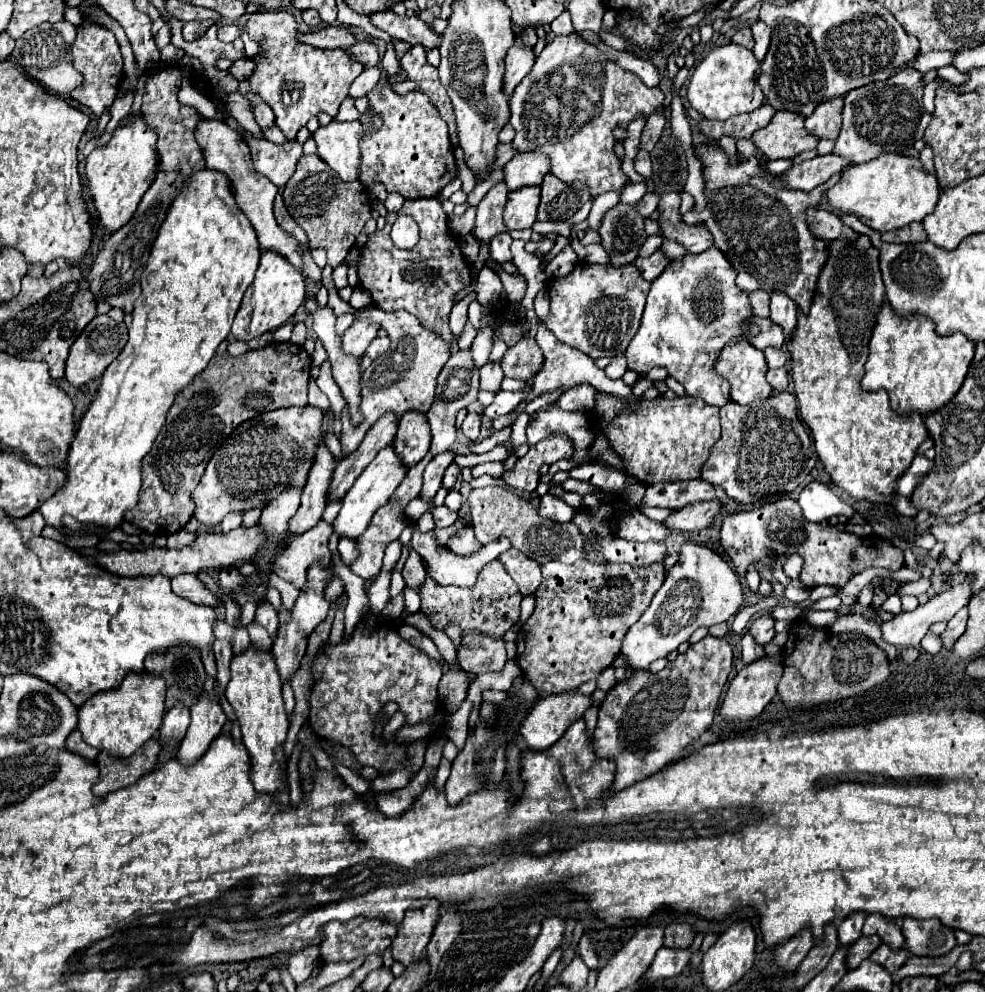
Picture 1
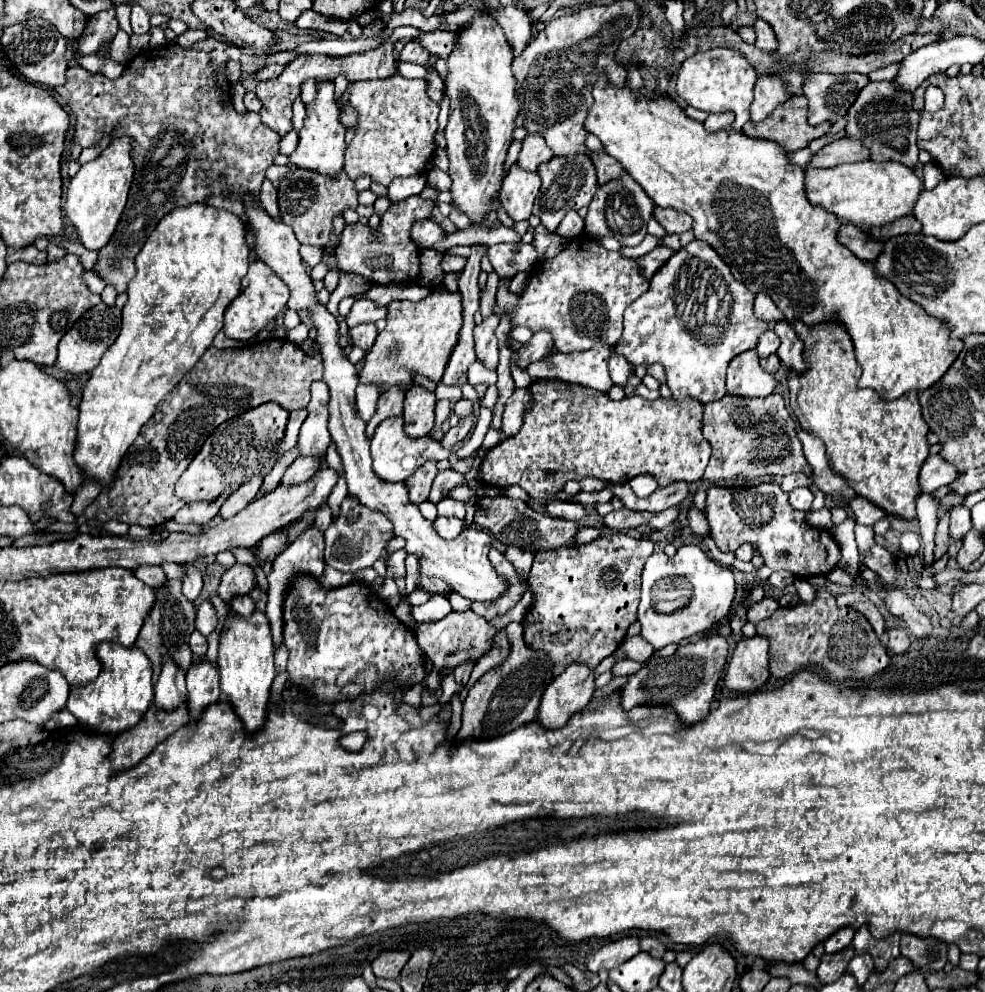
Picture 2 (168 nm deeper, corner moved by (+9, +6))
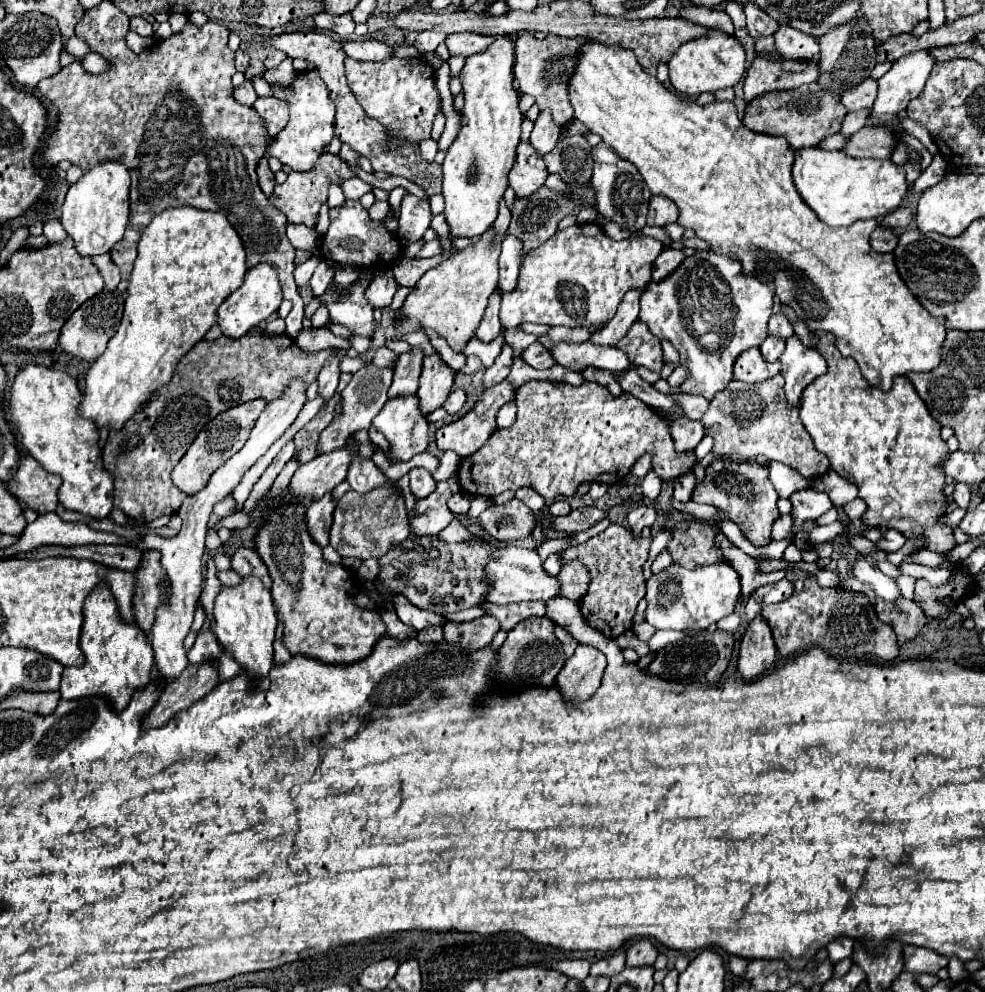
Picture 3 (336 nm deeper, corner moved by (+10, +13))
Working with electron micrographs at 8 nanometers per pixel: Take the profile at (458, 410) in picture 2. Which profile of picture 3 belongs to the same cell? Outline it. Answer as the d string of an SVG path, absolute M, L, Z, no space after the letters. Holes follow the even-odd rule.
M458 388L458 390L452 390L452 392L448 394L448 398L446 398L446 402L442 404L442 408L444 408L448 414L456 414L456 412L462 410L464 402L466 402L466 394L464 394L464 390Z

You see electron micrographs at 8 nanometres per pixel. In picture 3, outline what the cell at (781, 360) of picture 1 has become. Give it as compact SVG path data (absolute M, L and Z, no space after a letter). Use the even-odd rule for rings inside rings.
M778 312L770 318L770 324L768 324L768 334L776 334L780 338L790 338L794 334L794 328L790 324L790 320L786 318L786 314Z

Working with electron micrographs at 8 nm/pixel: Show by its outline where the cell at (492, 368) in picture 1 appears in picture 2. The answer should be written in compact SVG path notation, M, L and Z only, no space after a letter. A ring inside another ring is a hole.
M493 314L491 317L485 317L483 323L475 327L477 361L491 371L497 369L497 361L499 361L499 341L495 337L495 329L499 322L499 315Z

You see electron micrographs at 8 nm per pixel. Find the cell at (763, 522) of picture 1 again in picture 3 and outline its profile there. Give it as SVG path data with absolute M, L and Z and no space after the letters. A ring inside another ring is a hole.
M714 460L704 470L704 482L698 484L692 492L692 500L698 504L712 504L718 510L726 512L732 522L736 522L744 536L754 546L766 546L770 542L770 528L780 516L776 508L778 494L768 480L768 468L758 462L732 462L732 460Z

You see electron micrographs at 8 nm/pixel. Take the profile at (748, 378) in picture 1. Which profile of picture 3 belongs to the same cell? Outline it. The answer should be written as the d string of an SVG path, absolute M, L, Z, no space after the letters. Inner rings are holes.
M750 348L736 360L734 366L734 380L756 384L764 382L780 372L780 362L766 362L758 348Z

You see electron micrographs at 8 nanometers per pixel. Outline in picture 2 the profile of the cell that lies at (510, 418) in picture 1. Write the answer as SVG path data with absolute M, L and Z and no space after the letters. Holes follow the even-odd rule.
M391 417L387 421L383 421L377 429L375 435L371 439L371 457L373 457L373 471L381 481L389 481L389 483L397 483L397 481L405 481L419 465L423 465L427 459L449 459L449 449L443 449L439 445L439 441L435 441L433 437L421 437L421 439L411 439L405 437L403 431L403 417Z

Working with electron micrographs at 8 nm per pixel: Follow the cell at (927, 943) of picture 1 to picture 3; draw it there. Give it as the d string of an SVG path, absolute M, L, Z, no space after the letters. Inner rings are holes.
M904 946L904 970L910 974L936 974L948 966L948 958L918 946Z

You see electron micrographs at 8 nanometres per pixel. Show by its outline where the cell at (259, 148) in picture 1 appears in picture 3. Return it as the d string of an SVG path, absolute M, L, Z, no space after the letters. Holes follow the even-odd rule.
M188 22L182 32L152 44L140 56L136 56L128 48L126 60L116 66L110 64L110 68L98 76L88 74L80 62L72 62L52 78L44 78L44 82L38 84L38 92L46 96L58 110L58 124L46 140L46 146L42 150L42 164L54 166L60 160L68 160L88 172L100 162L116 160L128 168L132 176L130 222L124 238L110 252L112 262L122 272L122 280L130 278L136 258L136 246L144 228L148 226L148 218L152 220L168 206L194 206L200 210L222 212L244 242L248 268L266 262L278 272L284 298L294 302L290 314L284 320L286 336L296 340L302 330L304 302L292 278L294 246L286 238L288 222L284 214L280 214L280 210L276 210L262 194L256 176L256 162L260 160L260 156L264 156L264 146L268 146L270 138L264 134L262 118L252 112L252 108L242 106L232 98L234 72L234 52L228 48L228 28L218 22L206 22L204 26Z

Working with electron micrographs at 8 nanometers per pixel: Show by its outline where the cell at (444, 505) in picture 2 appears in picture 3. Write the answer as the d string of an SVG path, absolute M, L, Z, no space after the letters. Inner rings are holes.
M458 492L458 494L454 494L454 496L448 500L448 508L450 508L454 514L464 516L464 514L468 514L468 510L470 510L470 498L464 496L462 492Z

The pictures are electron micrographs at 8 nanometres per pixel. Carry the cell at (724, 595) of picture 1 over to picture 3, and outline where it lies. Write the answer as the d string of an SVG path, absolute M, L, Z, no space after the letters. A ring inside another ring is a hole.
M724 564L702 566L696 570L668 566L660 574L652 574L646 582L646 602L646 622L652 624L656 630L704 630L736 610L740 602L740 576L732 566Z

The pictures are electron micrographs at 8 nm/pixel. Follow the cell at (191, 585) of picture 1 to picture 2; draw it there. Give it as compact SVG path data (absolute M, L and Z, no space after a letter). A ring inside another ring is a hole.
M149 567L149 569L139 569L135 573L137 579L141 579L143 583L151 585L151 587L161 587L167 583L167 577L163 573L163 569L157 569L157 567Z

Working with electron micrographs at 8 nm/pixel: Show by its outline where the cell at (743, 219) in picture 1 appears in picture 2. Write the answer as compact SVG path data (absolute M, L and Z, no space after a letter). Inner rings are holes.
M601 77L593 89L593 97L595 97L595 103L593 107L589 109L589 115L587 115L587 121L585 121L585 129L593 135L597 135L601 139L601 143L605 145L607 153L611 157L615 157L623 167L625 171L645 189L645 193L655 201L655 205L663 203L661 207L673 207L677 211L683 211L683 213L689 213L693 217L693 231L695 231L695 237L701 239L701 241L707 241L719 255L721 259L731 267L731 273L737 281L741 281L747 289L751 289L753 293L769 293L775 301L775 305L785 313L785 317L789 321L795 321L795 319L801 319L805 325L813 325L817 321L825 321L825 317L829 317L829 313L837 313L837 317L841 317L841 321L845 321L845 327L849 329L849 335L853 337L853 345L855 345L855 357L863 369L863 375L859 379L859 389L865 389L865 387L871 387L879 393L879 397L887 399L887 401L893 401L901 395L905 395L907 391L923 391L923 389L929 389L931 385L935 385L945 373L947 369L951 367L951 363L957 359L957 355L961 353L963 349L963 341L961 339L953 339L949 335L949 327L945 323L941 323L939 319L933 319L923 307L919 307L917 303L909 301L907 297L903 297L897 287L891 283L891 281L885 281L885 279L877 279L875 277L875 271L873 271L873 263L865 263L861 259L857 259L849 249L841 247L841 243L837 243L835 239L835 233L839 229L839 219L833 217L831 213L827 213L825 209L817 207L817 205L811 205L807 195L805 195L805 171L793 163L789 163L789 159L785 157L785 149L781 149L781 145L773 143L773 141L765 141L765 139L753 139L753 137L747 137L743 133L737 133L733 127L727 127L727 129L721 129L717 133L711 133L711 131L705 131L703 123L699 121L693 121L689 119L683 109L669 101L661 91L643 91L641 97L637 99L629 87L625 89L617 89L617 87L607 87L607 81L605 77Z

